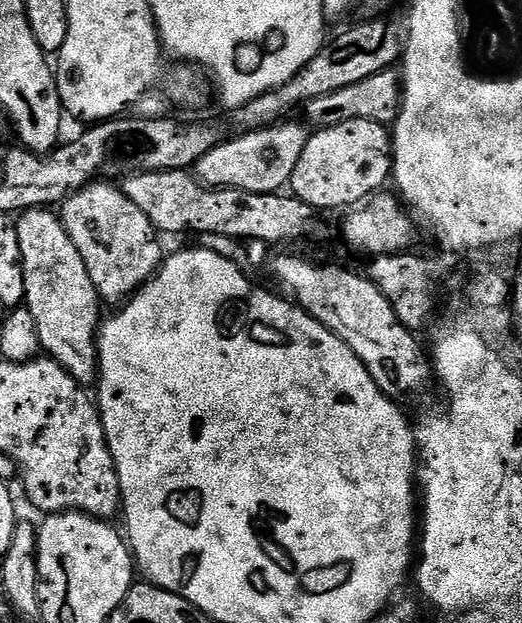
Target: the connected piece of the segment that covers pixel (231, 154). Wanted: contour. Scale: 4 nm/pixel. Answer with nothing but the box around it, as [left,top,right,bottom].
[193,125,309,194]

